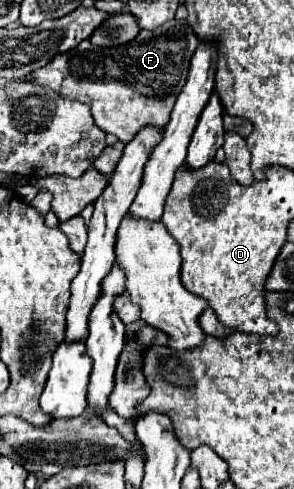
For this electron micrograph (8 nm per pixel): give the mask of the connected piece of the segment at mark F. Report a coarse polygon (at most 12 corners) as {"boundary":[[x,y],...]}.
{"boundary":[[187,22],[125,46],[83,40],[33,84],[129,142],[165,126],[199,38]]}

